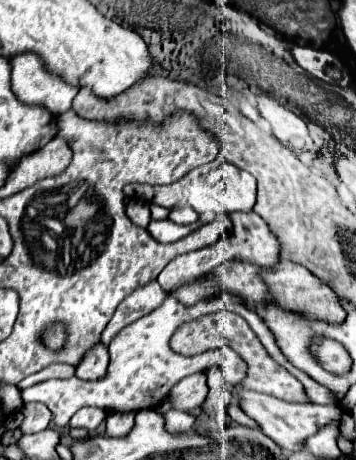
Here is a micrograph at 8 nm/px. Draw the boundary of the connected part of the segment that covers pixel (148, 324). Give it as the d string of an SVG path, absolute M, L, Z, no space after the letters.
M174 290L166 292L164 302L156 310L152 310L148 316L142 316L140 320L128 324L126 328L122 328L112 338L112 342L108 344L110 366L108 366L108 372L106 372L104 378L94 380L94 382L80 380L78 376L72 376L68 380L46 380L46 382L40 382L36 386L22 390L22 400L46 404L48 410L52 412L52 416L54 416L56 426L62 428L70 422L74 412L78 412L84 406L96 406L96 408L102 408L106 412L140 412L140 410L148 410L148 408L158 408L168 398L170 388L174 384L178 384L182 378L186 378L194 372L206 372L214 366L222 368L224 380L228 384L238 384L246 376L248 368L246 368L246 362L232 348L220 348L220 350L212 350L212 352L204 352L204 354L196 354L196 356L188 358L188 356L180 356L180 354L172 352L170 346L168 346L168 338L174 334L174 330L182 322L190 322L196 320L198 316L220 312L220 310L230 310L230 312L240 314L248 322L252 332L258 336L258 340L262 342L266 352L280 366L284 366L290 374L294 374L302 384L306 384L306 394L310 396L312 402L316 402L316 404L338 404L338 398L326 386L314 382L308 374L304 374L302 370L298 370L296 366L292 366L288 362L288 358L282 354L280 346L276 344L274 334L264 324L264 320L242 298L238 298L238 296L234 296L232 292L226 292L226 290L218 292L214 298L198 300L194 306L184 306L174 296Z

